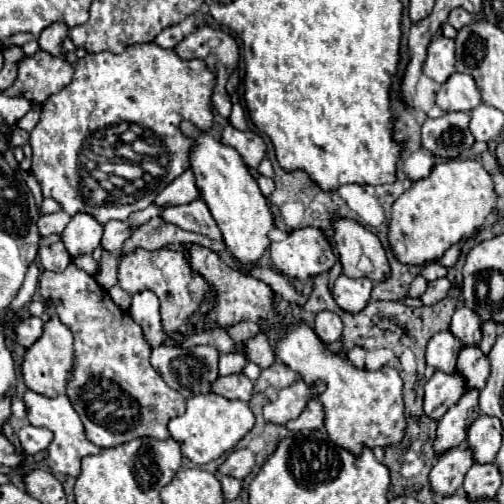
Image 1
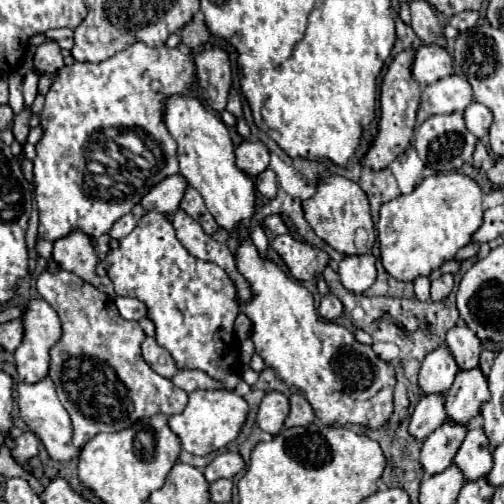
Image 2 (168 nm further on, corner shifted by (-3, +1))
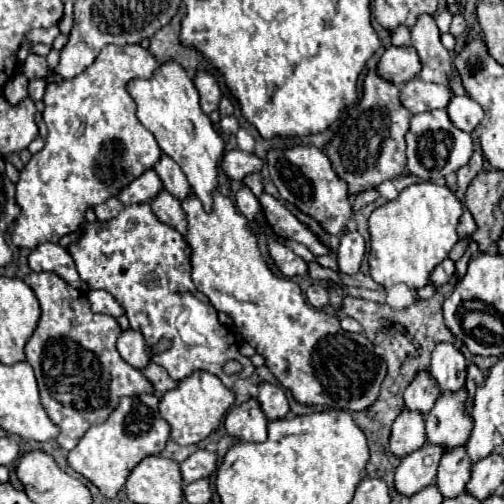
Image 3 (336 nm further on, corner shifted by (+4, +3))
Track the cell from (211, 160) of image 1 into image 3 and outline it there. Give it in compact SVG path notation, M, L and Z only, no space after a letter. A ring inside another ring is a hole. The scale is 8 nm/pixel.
M169 61L163 63L151 79L131 81L129 93L137 103L137 119L141 121L141 125L145 125L145 129L153 133L163 153L177 161L205 211L213 211L213 193L217 193L221 187L219 163L223 159L225 143L215 131L211 119L199 107L199 93L191 77L179 63Z

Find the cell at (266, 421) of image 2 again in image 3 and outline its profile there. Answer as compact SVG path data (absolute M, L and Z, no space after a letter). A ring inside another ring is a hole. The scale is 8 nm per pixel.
M257 399L233 407L225 417L225 429L239 441L265 441L267 439L267 417Z

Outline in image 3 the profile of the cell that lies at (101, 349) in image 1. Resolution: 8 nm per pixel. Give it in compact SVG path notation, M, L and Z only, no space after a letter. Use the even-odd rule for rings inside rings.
M45 271L29 273L27 277L23 277L23 281L33 289L41 305L39 325L25 347L27 363L35 369L39 391L41 391L41 403L47 415L55 425L59 425L61 433L57 437L57 443L63 449L73 449L89 427L105 421L109 413L113 413L121 397L137 397L137 393L155 393L155 389L153 383L139 369L129 365L117 353L115 343L117 337L121 335L121 327L117 319L93 313L89 309L89 299L81 289L73 289L71 285L65 285L65 281L57 277L57 273L45 273Z

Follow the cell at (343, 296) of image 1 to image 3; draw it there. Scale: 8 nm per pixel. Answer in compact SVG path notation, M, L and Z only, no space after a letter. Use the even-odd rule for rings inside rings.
M349 231L341 237L341 245L337 249L339 271L341 275L355 275L361 269L365 257L365 241L357 231Z

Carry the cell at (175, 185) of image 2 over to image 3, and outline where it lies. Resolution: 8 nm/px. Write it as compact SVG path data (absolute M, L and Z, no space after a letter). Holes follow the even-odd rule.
M145 171L141 177L137 177L127 189L123 189L119 193L119 201L123 205L141 205L141 203L151 203L153 197L157 197L157 193L163 191L161 179L157 177L157 173Z

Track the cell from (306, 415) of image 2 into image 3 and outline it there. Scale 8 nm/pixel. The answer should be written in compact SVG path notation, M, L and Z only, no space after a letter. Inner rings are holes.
M263 383L259 387L259 403L261 403L261 409L265 413L265 417L269 421L277 421L281 417L285 417L289 413L289 401L287 401L287 395L281 387L277 385L271 385L271 383Z

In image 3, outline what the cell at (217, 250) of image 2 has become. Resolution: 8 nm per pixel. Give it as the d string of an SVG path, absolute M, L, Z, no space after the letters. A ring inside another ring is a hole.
M161 191L153 201L151 201L151 209L153 213L159 217L161 223L177 229L183 237L187 233L187 221L185 221L185 211L181 209L181 203L169 195L167 191Z

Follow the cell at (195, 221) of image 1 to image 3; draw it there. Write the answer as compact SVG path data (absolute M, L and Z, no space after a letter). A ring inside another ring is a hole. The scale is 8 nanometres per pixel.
M165 153L161 155L159 163L155 165L155 171L161 177L165 191L169 191L179 201L183 201L185 197L189 197L193 193L187 179L185 179L185 175L183 175L183 171L179 169L179 165L171 157L167 157Z

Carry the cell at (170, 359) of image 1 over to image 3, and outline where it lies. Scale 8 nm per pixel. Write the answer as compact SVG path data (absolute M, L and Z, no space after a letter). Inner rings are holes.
M133 329L121 333L121 337L117 341L117 351L129 365L133 365L137 369L145 369L151 363L149 357L153 355L153 349L149 349L145 345L145 339L141 337L141 333L137 333Z

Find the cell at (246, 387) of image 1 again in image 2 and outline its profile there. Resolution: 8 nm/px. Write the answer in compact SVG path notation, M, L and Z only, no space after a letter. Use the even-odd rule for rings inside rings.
M180 369L170 381L176 387L184 389L186 393L194 389L220 389L222 387L222 383L216 383L216 379L208 379L204 371L192 371L192 369Z

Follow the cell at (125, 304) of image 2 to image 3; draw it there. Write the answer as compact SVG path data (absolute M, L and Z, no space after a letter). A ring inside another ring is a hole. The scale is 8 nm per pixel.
M89 291L87 297L89 297L91 309L93 309L95 313L111 315L111 317L115 317L115 319L123 315L121 303L119 303L111 293L105 293L105 291Z

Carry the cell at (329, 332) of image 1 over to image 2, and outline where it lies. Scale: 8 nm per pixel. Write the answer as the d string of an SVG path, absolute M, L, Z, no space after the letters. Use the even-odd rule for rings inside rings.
M324 295L324 299L320 301L320 307L318 307L320 315L328 321L334 321L342 315L342 303L336 295Z

